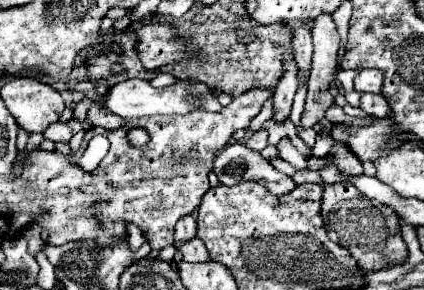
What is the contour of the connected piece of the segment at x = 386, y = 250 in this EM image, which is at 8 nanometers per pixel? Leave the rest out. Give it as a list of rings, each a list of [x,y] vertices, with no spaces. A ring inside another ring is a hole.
[[[351,183],[327,185],[323,189],[323,221],[329,239],[345,247],[363,271],[379,271],[405,263],[407,247],[395,211],[383,203],[375,203],[361,195]]]

